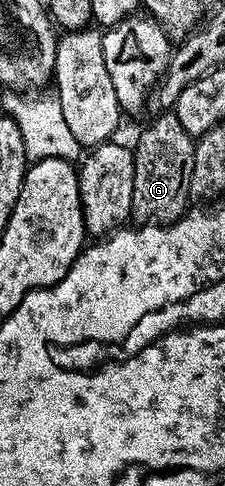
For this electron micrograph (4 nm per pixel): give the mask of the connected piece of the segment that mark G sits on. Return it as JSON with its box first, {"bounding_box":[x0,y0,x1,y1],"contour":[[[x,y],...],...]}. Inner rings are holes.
{"bounding_box":[132,111,196,223],"contour":[[[164,111],[145,127],[132,149],[134,199],[132,217],[140,223],[171,223],[183,217],[190,205],[190,175],[194,175],[196,141],[182,127],[175,112]]]}

